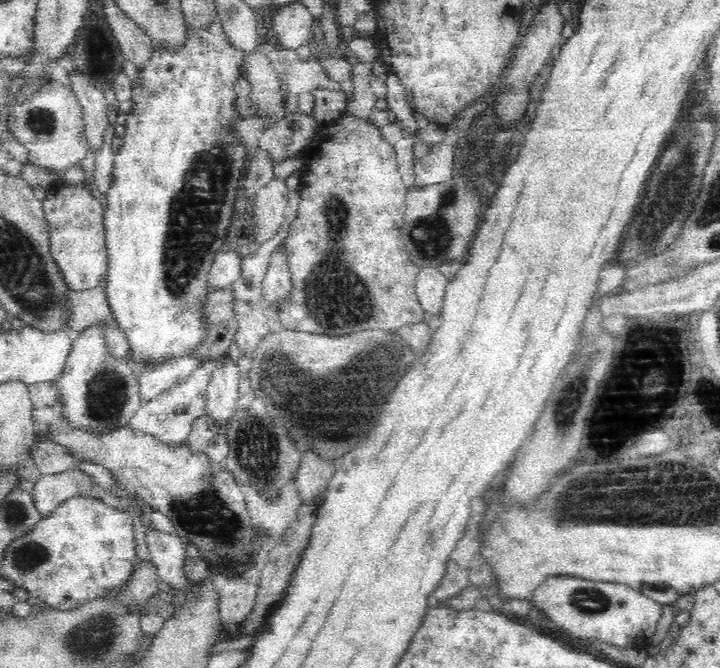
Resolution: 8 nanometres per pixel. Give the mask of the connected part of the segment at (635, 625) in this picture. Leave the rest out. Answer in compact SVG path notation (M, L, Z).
M566 575L546 578L529 600L541 616L546 616L568 636L584 642L594 640L598 646L614 648L642 650L650 644L662 616L659 603L627 584L582 580Z

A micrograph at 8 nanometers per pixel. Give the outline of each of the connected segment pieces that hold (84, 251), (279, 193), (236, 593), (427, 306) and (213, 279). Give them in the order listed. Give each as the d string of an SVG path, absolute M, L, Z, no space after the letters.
M84 183L54 184L46 189L43 209L50 231L51 253L71 290L88 290L100 284L100 277L107 272L104 215L105 203L92 196Z
M274 177L254 195L251 202L256 214L258 242L266 242L280 230L280 224L284 221L284 208L288 204L288 191L286 179Z
M233 577L219 590L220 616L227 629L238 627L252 614L259 586Z
M439 267L419 268L415 284L417 298L427 318L433 322L441 314L448 283L449 280L439 271Z
M220 250L213 258L211 269L207 278L210 290L230 287L232 282L238 280L243 255L232 250Z

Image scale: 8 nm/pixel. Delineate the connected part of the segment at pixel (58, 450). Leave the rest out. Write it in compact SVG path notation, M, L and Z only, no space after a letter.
M37 425L37 434L41 444L38 444L32 459L35 467L42 475L60 474L76 466L76 460L64 447L50 443L47 427Z

